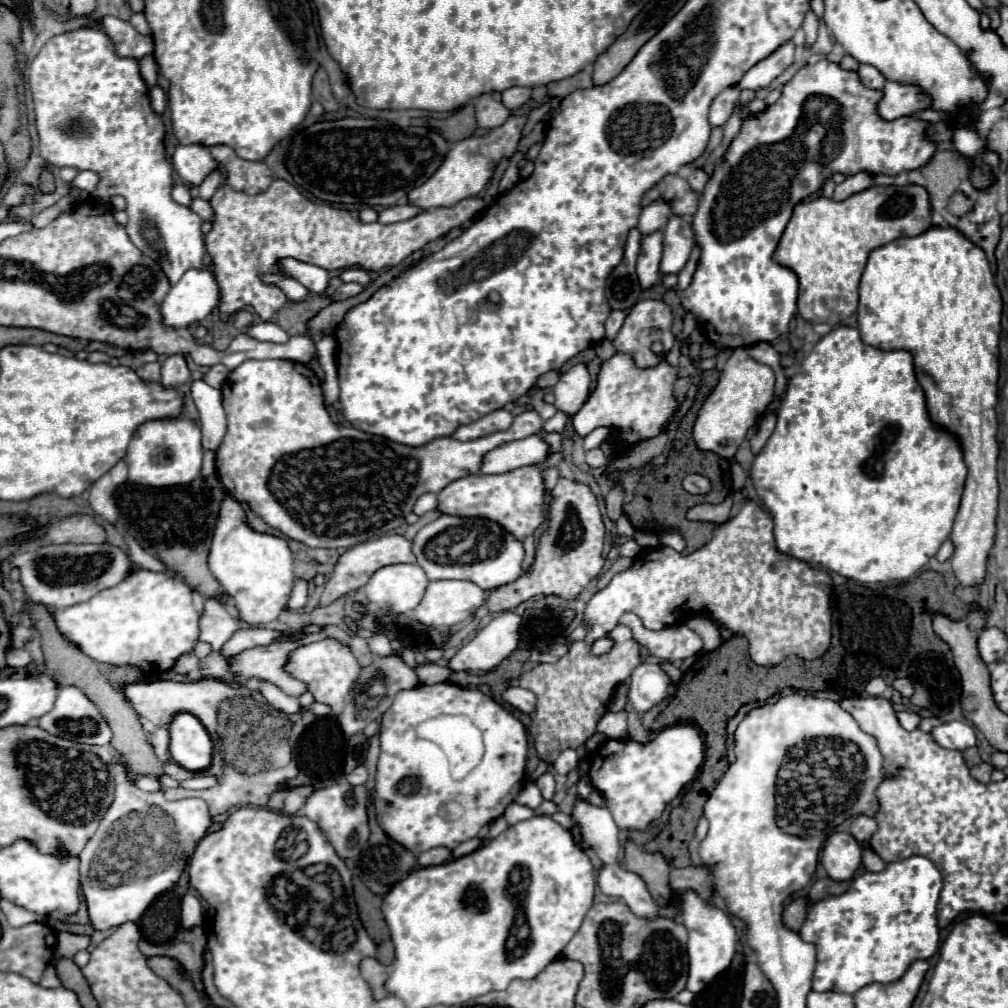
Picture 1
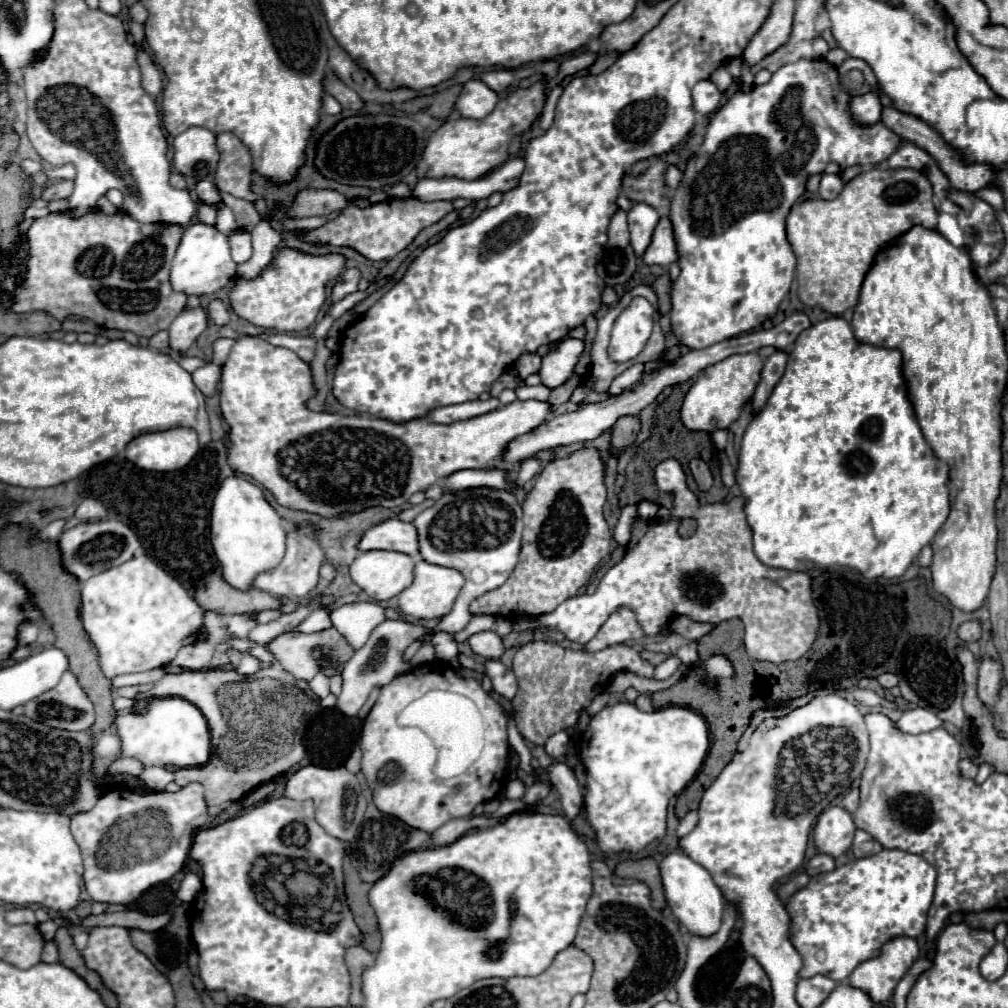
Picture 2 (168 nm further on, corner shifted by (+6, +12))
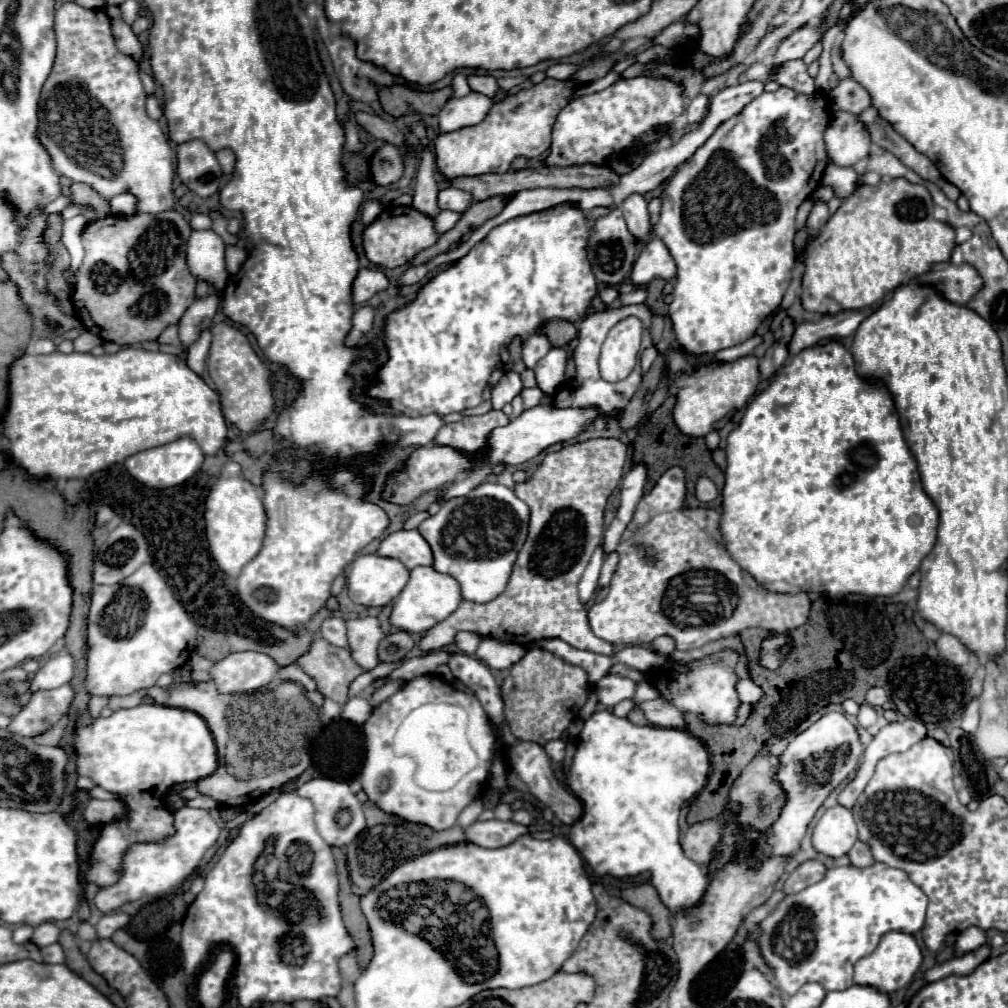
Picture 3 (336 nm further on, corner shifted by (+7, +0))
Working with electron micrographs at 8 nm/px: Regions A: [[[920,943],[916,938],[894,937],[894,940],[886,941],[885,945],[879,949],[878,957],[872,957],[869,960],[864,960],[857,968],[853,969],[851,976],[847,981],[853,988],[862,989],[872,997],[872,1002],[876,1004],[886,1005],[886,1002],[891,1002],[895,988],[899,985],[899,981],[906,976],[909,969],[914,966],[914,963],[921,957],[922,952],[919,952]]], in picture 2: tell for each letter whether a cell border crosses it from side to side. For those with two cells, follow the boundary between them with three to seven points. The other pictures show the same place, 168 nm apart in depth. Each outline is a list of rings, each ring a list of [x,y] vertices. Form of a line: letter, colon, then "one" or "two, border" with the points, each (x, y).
A: one

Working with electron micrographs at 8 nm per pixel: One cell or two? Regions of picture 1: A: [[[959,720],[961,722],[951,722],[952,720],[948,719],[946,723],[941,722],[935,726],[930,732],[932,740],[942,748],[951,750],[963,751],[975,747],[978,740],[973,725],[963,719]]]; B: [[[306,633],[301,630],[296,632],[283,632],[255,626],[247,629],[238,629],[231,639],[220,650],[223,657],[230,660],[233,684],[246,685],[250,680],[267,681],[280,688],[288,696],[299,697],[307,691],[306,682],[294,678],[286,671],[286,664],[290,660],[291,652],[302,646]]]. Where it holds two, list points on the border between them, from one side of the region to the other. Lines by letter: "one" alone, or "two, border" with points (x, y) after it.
A: one
B: two, border (302, 642), (281, 640), (267, 645), (250, 647), (229, 658)

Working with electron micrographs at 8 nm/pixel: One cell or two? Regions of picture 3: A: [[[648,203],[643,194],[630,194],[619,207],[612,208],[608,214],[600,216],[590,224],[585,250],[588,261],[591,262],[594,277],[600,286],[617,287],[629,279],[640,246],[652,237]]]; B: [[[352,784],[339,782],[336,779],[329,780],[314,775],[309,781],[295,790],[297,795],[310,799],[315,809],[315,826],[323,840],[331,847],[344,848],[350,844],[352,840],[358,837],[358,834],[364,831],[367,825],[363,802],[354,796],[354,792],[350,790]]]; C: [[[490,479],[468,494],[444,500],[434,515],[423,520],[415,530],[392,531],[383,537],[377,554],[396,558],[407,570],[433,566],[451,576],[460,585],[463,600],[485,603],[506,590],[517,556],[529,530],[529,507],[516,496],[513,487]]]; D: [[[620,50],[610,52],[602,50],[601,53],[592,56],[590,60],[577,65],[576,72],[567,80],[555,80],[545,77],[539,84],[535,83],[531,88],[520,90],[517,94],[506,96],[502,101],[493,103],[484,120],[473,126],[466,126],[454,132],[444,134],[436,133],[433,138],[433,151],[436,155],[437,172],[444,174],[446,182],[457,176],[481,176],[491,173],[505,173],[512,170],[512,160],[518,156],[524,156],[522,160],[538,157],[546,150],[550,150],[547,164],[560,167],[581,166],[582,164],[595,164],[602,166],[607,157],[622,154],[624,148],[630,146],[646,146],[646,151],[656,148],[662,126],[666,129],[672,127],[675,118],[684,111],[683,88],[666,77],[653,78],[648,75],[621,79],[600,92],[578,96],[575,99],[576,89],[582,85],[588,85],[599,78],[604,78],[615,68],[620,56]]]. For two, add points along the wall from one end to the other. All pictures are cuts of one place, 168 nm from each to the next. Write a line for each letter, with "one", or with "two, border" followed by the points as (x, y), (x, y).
A: two, border (619, 206), (627, 230), (640, 245)
B: one
C: two, border (417, 529), (431, 549), (433, 565)
D: two, border (574, 98), (557, 114), (550, 134), (549, 149)

